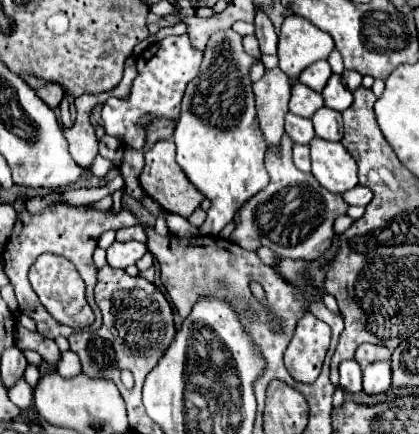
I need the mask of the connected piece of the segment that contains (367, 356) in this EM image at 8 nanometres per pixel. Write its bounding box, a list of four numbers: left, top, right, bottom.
[356,343,390,367]

